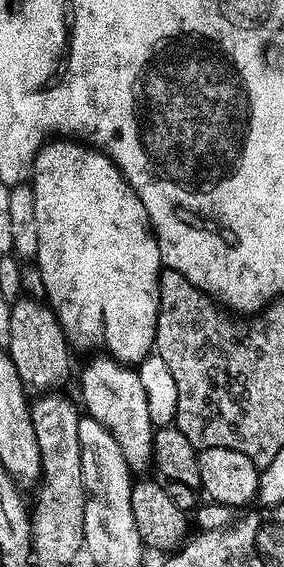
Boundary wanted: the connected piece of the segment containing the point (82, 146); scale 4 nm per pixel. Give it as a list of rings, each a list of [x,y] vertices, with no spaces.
[[[75,139],[45,140],[44,146],[37,151],[36,159],[30,166],[30,184],[34,191],[34,219],[38,219],[38,251],[34,258],[34,265],[41,271],[42,281],[45,283],[44,297],[60,320],[60,326],[72,339],[75,337],[101,337],[105,347],[108,348],[105,350],[117,361],[129,367],[139,366],[140,362],[153,352],[156,340],[156,313],[160,310],[158,282],[162,272],[162,262],[156,235],[152,231],[148,213],[142,207],[138,195],[132,190],[127,179],[120,174],[120,169],[112,162],[111,157],[107,157],[103,151],[93,149],[91,145]]]

